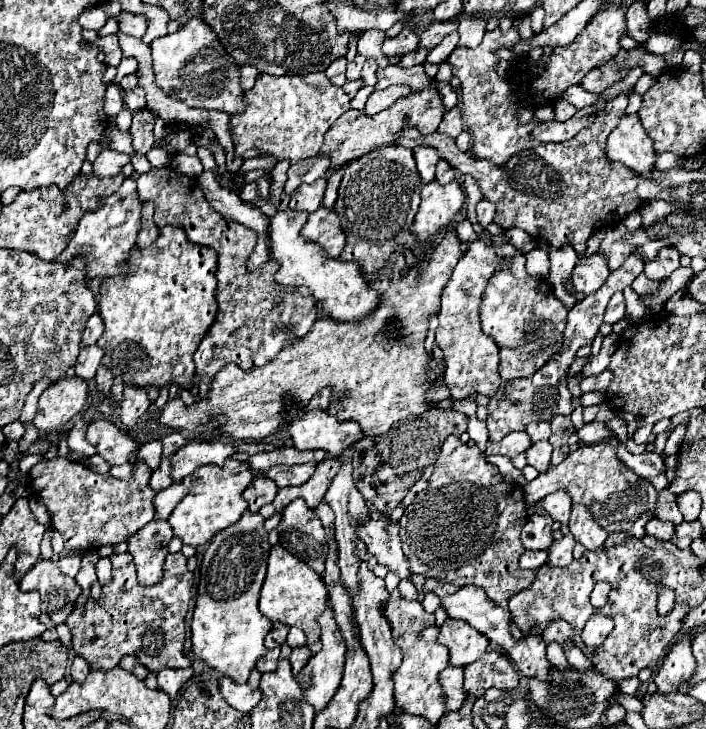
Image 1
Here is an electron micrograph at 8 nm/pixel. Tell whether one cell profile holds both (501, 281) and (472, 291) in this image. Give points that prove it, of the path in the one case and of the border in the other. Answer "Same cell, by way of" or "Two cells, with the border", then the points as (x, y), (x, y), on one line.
Two cells, with the border (495, 250), (502, 263), (492, 274), (488, 285), (485, 287), (479, 315), (484, 334), (492, 338), (498, 345), (499, 366)

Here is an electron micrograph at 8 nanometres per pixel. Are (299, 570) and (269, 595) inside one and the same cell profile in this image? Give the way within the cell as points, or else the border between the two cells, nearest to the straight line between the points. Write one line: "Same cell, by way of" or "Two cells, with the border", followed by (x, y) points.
Same cell, by way of (286, 583)

